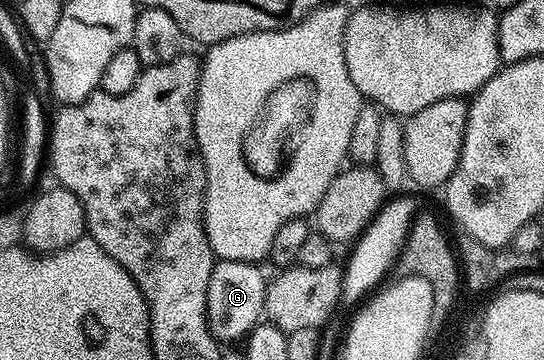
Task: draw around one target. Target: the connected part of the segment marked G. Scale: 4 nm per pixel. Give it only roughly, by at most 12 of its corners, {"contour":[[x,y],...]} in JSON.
{"contour":[[218,259],[207,282],[209,329],[240,341],[262,323],[267,276]]}

